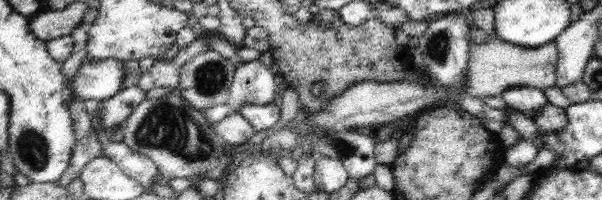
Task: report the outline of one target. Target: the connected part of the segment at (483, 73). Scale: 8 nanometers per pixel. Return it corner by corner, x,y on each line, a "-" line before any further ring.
488,37
483,43
471,45
469,50
469,61
468,61
468,68
467,68
467,79
465,80
465,83
463,84
462,88
458,88
463,90
463,94
466,95
466,97
474,97
474,98
488,98
488,97
502,97
502,92
506,92
508,88
518,88
520,86
527,86
528,88
537,88
541,91
546,90
546,88
552,88
553,86
556,86
556,69
557,69
557,60
558,60
558,49
556,46
555,41
548,42
548,44
543,44
542,46
536,47
536,48
530,48
530,47
520,47
516,44
510,44
508,42
504,42
500,39
497,39
496,37

